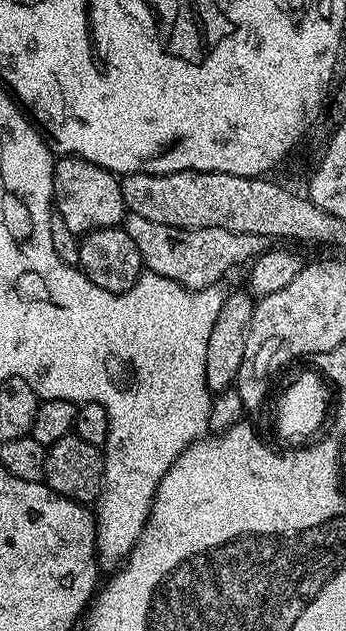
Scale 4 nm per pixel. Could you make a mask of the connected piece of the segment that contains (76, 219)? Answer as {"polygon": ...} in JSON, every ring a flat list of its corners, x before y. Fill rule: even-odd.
{"polygon":[[63,156,55,164,55,197,54,209,60,214,69,230,75,235,82,236,91,230,100,230,110,226,119,226,125,218,125,207,121,196,121,181,116,175,110,174,105,168,93,164,84,158]]}

